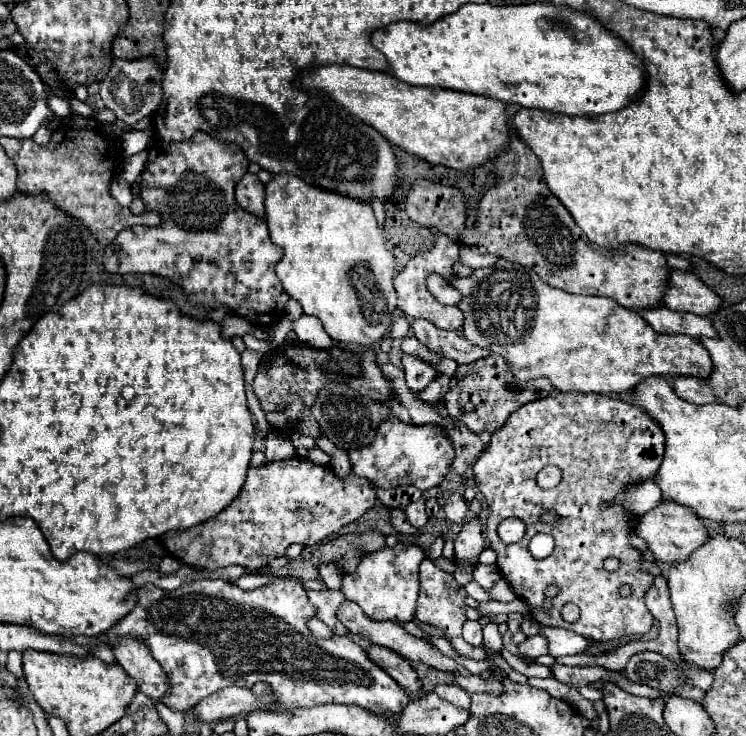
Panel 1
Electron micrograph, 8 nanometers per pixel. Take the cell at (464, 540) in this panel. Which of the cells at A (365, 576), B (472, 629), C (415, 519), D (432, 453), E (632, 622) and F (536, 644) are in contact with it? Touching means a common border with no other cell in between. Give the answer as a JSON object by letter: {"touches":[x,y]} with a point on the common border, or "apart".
{"A":"apart","B":"apart","C":"apart","D":"apart","E":{"touches":[485,537]},"F":"apart"}

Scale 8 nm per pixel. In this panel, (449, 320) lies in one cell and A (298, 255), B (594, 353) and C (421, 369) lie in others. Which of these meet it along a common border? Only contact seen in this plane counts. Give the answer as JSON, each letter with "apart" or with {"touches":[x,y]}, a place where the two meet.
{"A":{"touches":[395,291]},"B":{"touches":[462,316]},"C":"apart"}

